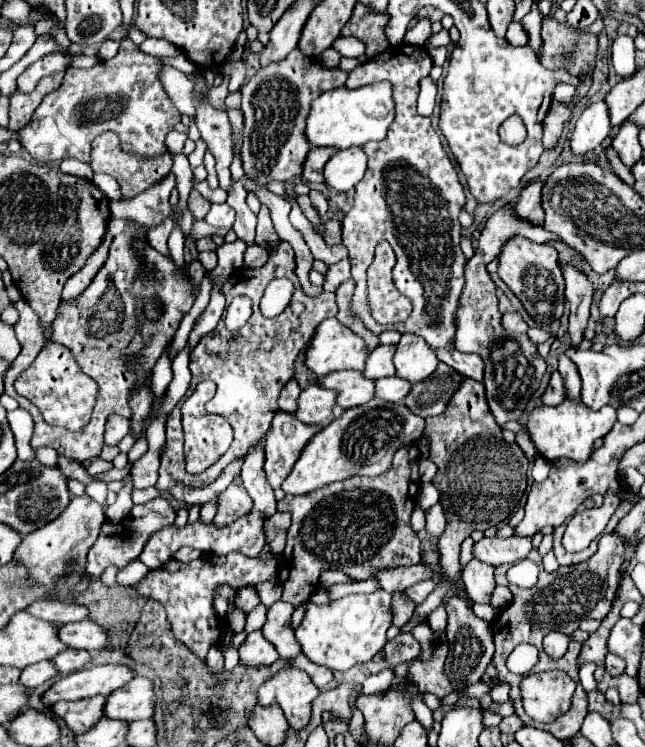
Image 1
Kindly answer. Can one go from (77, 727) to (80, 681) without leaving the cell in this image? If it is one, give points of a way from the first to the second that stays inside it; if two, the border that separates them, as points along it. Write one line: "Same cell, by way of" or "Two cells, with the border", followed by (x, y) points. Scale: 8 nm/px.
Two cells, with the border (49, 707), (52, 706), (54, 703), (60, 701), (79, 701), (80, 699), (89, 699), (90, 697), (95, 697), (96, 695), (103, 695), (106, 698)

